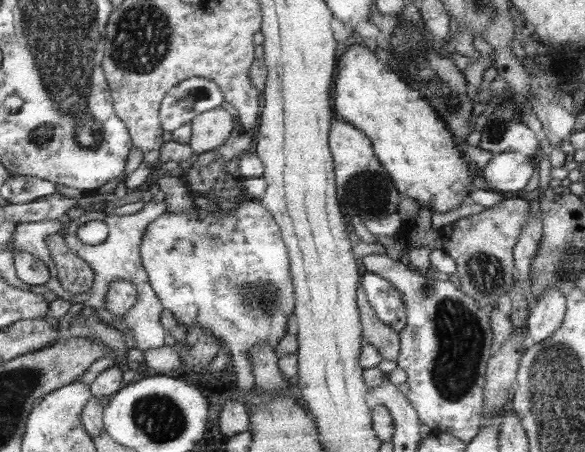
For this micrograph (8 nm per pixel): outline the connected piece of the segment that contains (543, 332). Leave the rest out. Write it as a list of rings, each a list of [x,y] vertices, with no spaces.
[[[551,287],[531,304],[528,319],[528,338],[531,344],[553,337],[562,328],[568,303],[568,297],[559,287]]]

